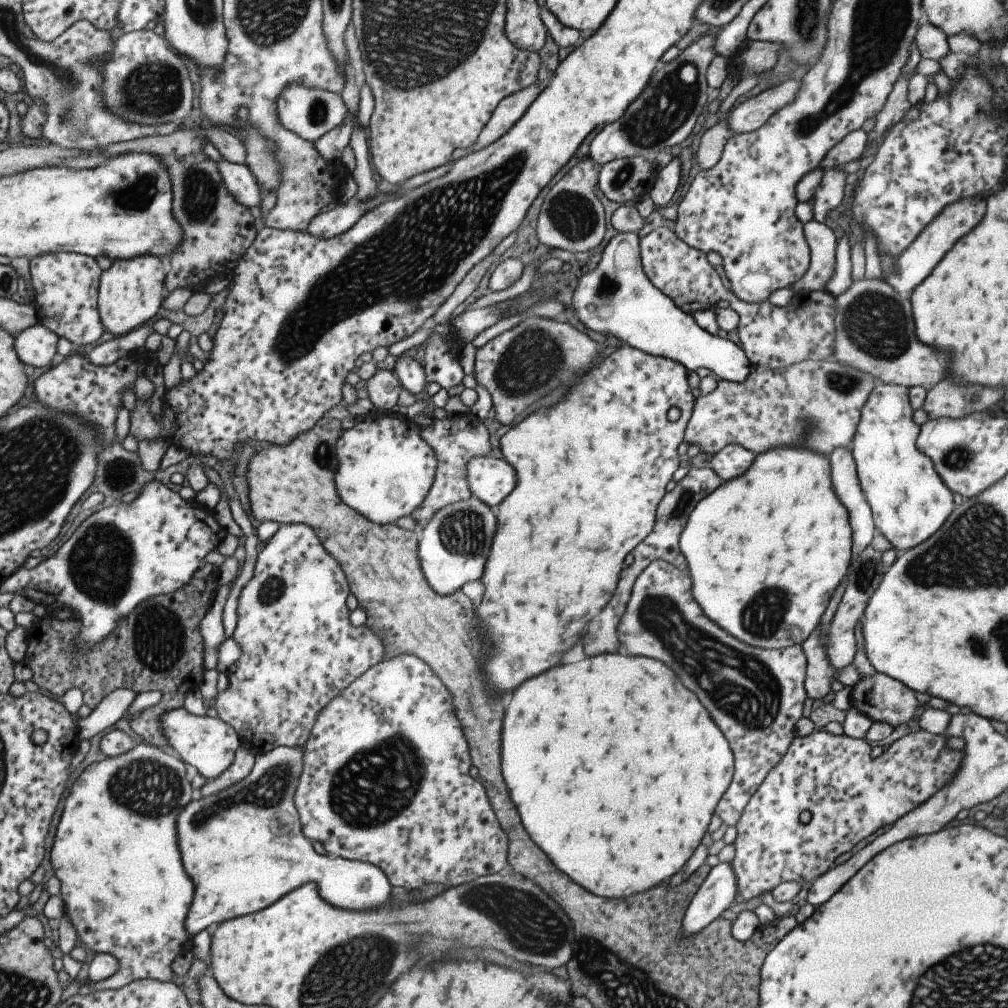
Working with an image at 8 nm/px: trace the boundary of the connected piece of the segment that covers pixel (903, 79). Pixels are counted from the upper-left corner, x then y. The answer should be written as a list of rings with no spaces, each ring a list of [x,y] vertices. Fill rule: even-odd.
[[[901,74],[894,80],[883,108],[875,115],[875,126],[867,134],[866,146],[871,140],[876,140],[879,144],[883,134],[889,130],[889,127],[897,124],[910,109],[911,105],[907,101],[907,82],[909,82],[911,76]]]

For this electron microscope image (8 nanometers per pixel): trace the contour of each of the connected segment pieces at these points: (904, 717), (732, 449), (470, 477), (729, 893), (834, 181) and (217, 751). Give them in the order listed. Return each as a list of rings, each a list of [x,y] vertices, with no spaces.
[[[876,673],[872,678],[861,677],[851,689],[850,703],[853,708],[872,721],[889,723],[892,728],[911,719],[917,704],[910,688],[883,673]]]
[[[725,445],[712,456],[710,468],[722,481],[726,481],[739,476],[753,462],[754,456],[741,445]]]
[[[489,455],[473,457],[466,462],[465,478],[471,496],[488,507],[497,506],[513,490],[515,474],[509,464]]]
[[[719,862],[710,868],[684,912],[682,935],[699,932],[728,909],[737,894],[735,875],[729,862]]]
[[[839,167],[823,170],[821,182],[811,200],[813,220],[823,223],[826,216],[832,216],[831,211],[834,211],[839,206],[845,196],[846,174]]]
[[[182,706],[163,711],[158,716],[158,726],[162,732],[164,744],[166,743],[179,756],[179,759],[193,766],[198,774],[208,781],[219,776],[231,764],[235,751],[241,744],[233,728],[219,717],[195,716]]]

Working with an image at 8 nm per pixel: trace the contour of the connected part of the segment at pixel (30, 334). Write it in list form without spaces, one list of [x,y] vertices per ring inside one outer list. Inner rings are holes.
[[[35,324],[17,334],[14,338],[14,351],[17,358],[33,368],[50,366],[55,356],[55,343],[58,336],[43,325]]]

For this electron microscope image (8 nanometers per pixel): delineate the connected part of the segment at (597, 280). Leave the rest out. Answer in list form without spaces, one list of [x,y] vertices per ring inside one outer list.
[[[637,231],[615,233],[605,244],[597,267],[577,282],[572,307],[579,320],[601,334],[609,334],[623,344],[677,361],[687,371],[707,368],[719,379],[740,383],[751,364],[733,342],[699,328],[694,318],[674,305],[667,295],[649,282],[639,261]]]

